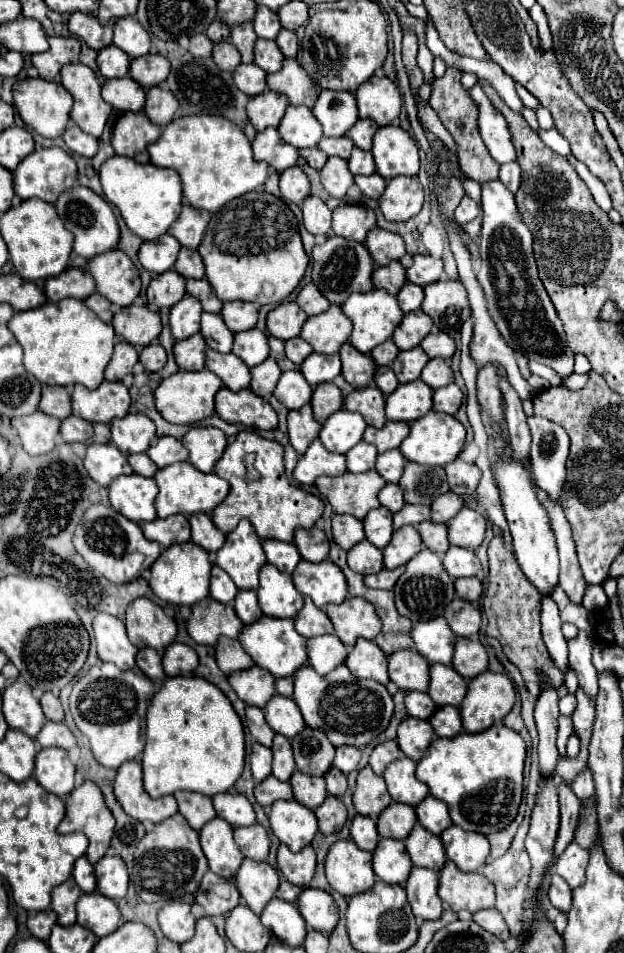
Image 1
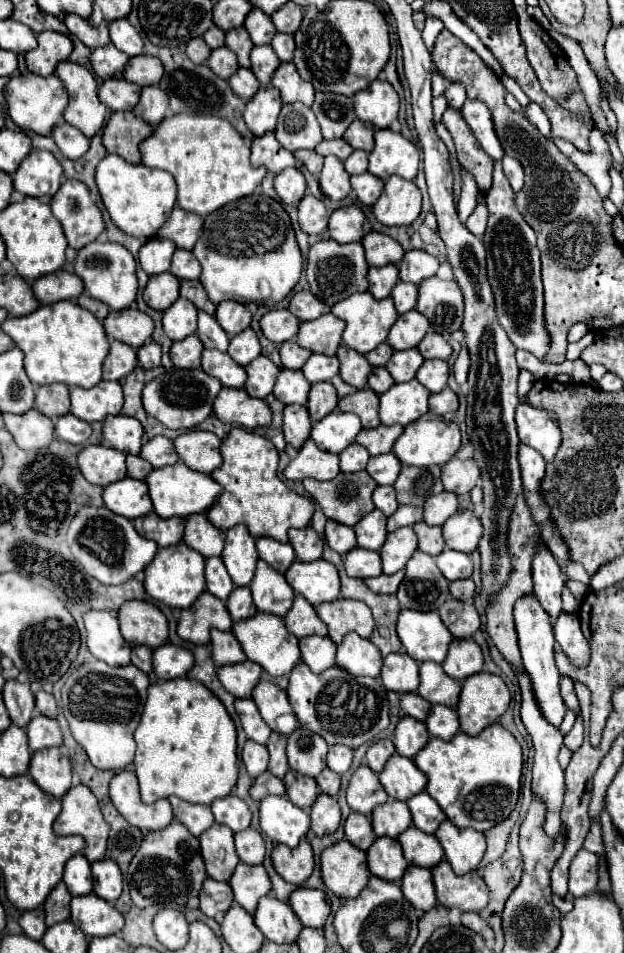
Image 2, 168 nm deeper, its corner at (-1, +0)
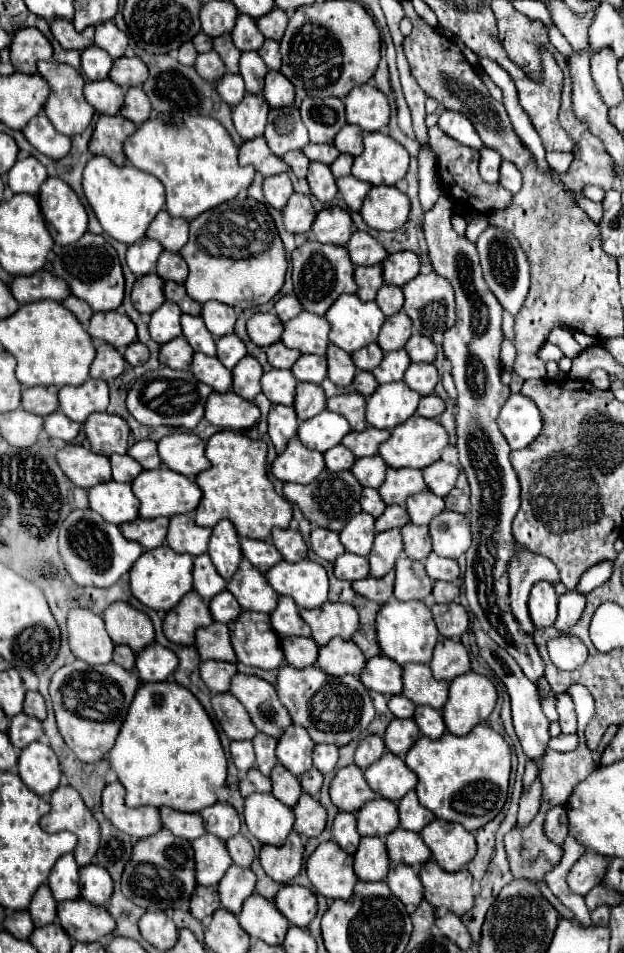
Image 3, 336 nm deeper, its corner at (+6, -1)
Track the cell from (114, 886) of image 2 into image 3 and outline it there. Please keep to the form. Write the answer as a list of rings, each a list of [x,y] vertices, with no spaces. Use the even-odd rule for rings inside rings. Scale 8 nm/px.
[[[87,864],[79,870],[81,874],[81,896],[91,904],[105,904],[113,894],[113,882],[107,870],[99,864]]]

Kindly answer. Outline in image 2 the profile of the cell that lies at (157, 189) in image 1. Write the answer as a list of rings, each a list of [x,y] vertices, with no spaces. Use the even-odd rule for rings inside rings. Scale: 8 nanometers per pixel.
[[[106,155],[96,167],[96,185],[114,225],[142,241],[152,239],[176,205],[176,181],[168,171],[146,165],[130,165],[118,155]]]

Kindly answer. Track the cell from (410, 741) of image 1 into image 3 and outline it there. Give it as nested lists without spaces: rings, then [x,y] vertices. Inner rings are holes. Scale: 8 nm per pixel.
[[[393,718],[385,732],[385,746],[389,752],[403,758],[407,750],[417,742],[417,738],[419,738],[419,728],[413,720]]]

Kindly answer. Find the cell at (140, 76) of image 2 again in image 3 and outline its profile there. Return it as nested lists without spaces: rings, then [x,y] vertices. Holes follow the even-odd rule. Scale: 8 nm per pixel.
[[[123,56],[113,60],[113,68],[109,72],[109,78],[119,84],[121,88],[131,88],[131,86],[141,86],[147,80],[147,66],[141,58],[133,56]]]

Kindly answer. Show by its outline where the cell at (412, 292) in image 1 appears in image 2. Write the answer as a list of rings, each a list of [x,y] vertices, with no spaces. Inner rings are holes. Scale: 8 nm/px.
[[[398,281],[390,293],[398,313],[412,311],[416,307],[416,295],[418,295],[418,287],[414,283],[406,283],[406,281]]]

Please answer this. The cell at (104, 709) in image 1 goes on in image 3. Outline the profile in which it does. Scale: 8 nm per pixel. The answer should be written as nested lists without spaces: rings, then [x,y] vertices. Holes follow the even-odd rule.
[[[75,660],[73,664],[67,664],[55,672],[49,694],[57,716],[57,726],[65,744],[81,762],[91,764],[111,752],[139,684],[141,682],[135,678],[135,672],[123,670],[115,662],[91,666],[83,660]]]

